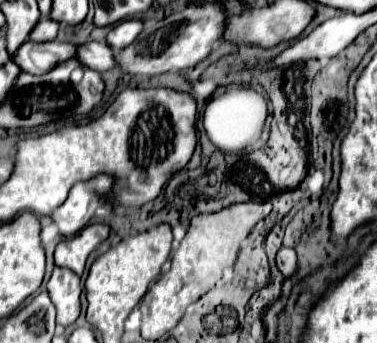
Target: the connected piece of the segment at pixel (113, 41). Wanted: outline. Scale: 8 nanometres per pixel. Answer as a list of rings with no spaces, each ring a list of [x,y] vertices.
[[[122,20],[118,22],[106,36],[106,44],[114,50],[120,52],[122,48],[126,48],[126,44],[134,42],[138,32],[142,32],[144,24],[140,20]]]

